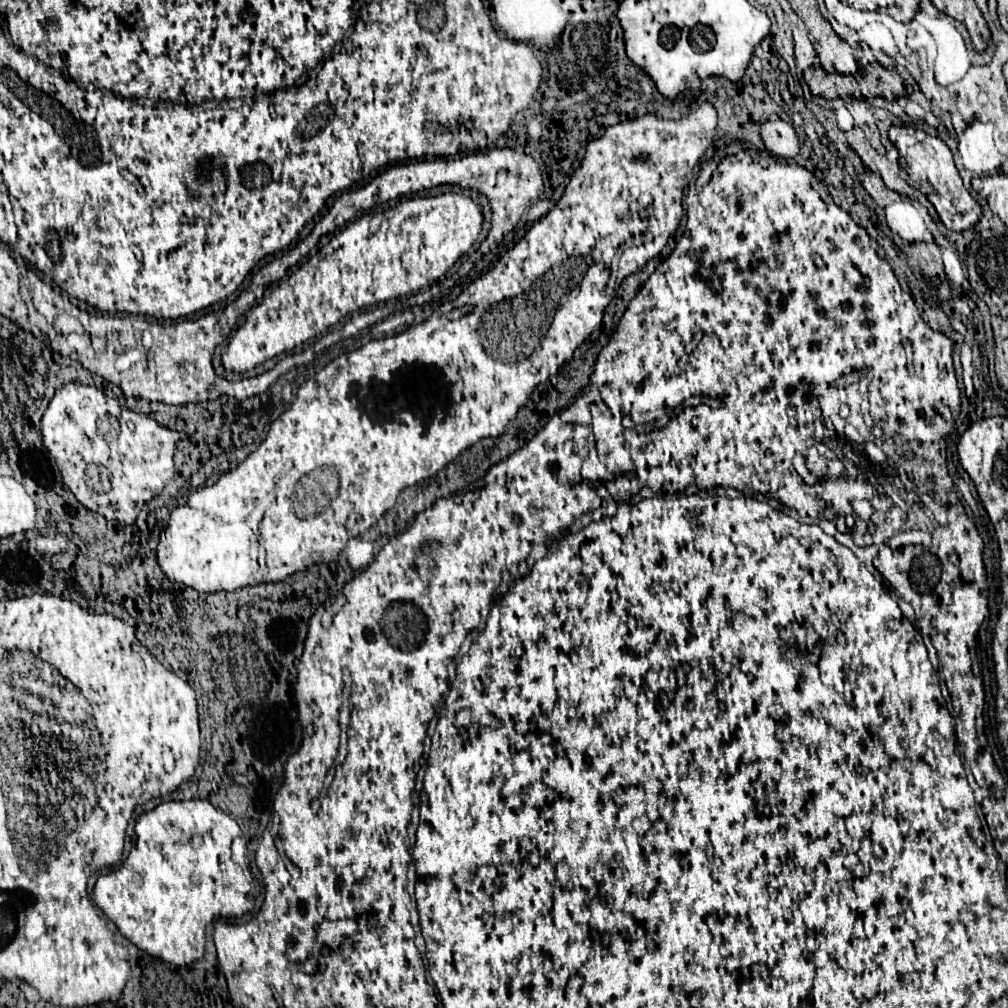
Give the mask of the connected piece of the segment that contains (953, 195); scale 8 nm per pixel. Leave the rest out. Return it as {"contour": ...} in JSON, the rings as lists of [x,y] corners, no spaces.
{"contour":[[[892,126],[888,136],[894,142],[894,146],[906,146],[904,160],[908,164],[908,174],[920,184],[920,190],[934,204],[944,226],[952,232],[962,232],[966,228],[972,228],[980,220],[982,208],[970,196],[970,192],[964,188],[962,178],[954,166],[950,148],[940,138],[930,136],[924,130],[914,130],[914,128],[906,128],[906,126]]]}

